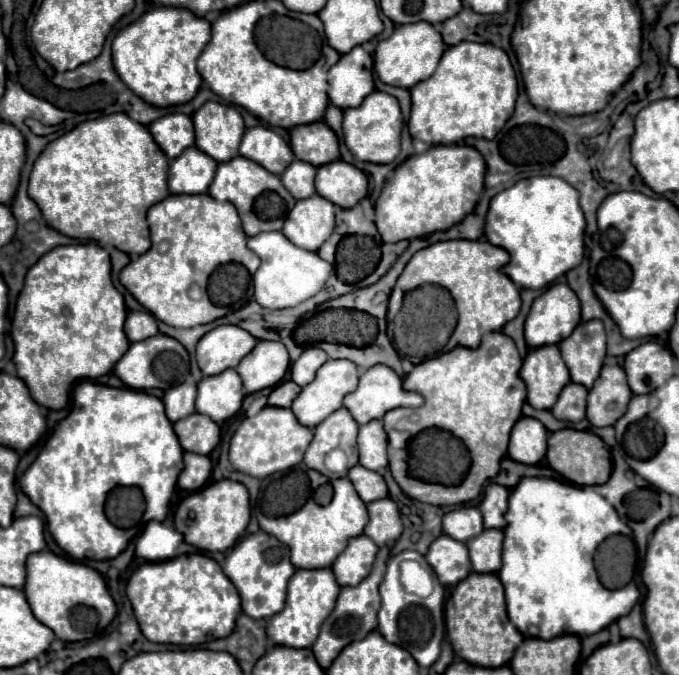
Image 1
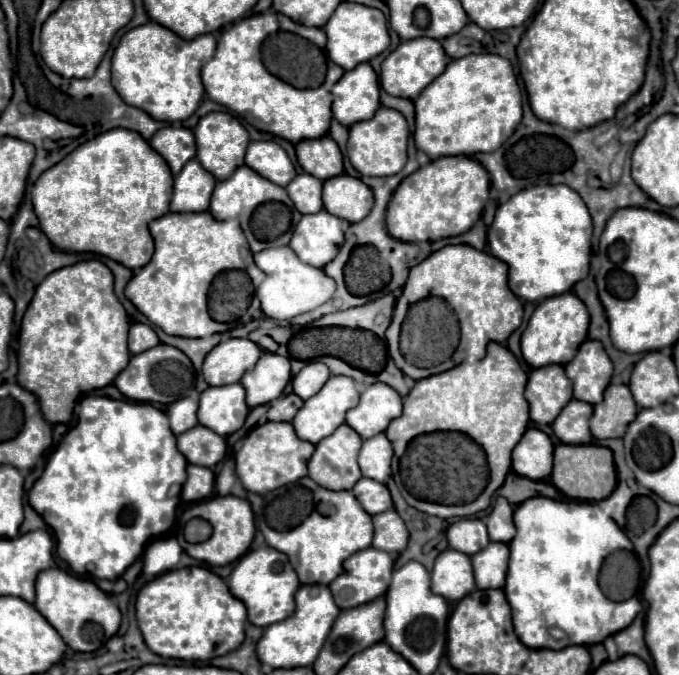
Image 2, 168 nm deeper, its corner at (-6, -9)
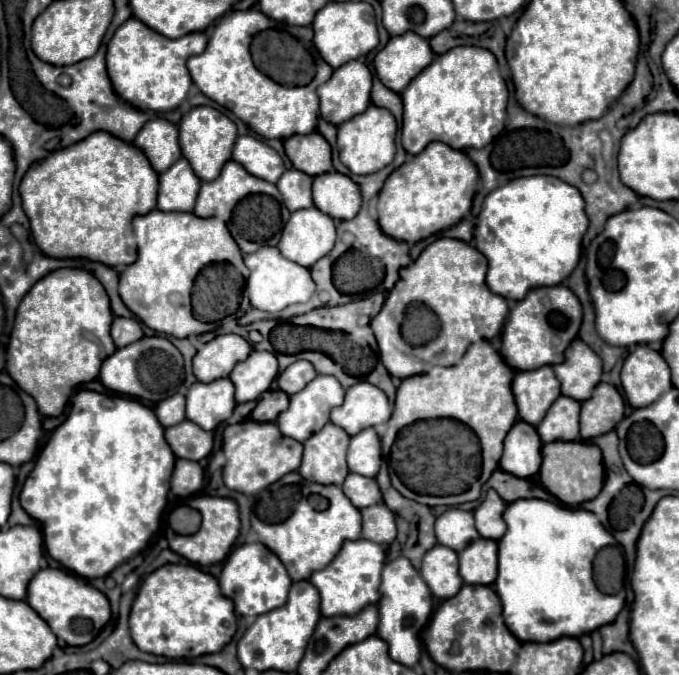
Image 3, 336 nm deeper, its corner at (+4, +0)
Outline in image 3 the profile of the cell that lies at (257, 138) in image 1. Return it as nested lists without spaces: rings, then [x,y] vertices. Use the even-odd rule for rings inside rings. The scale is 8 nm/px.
[[[251,135],[237,137],[233,161],[241,163],[247,173],[253,173],[255,177],[261,177],[269,183],[277,183],[277,179],[285,171],[283,159],[277,155],[277,151]]]

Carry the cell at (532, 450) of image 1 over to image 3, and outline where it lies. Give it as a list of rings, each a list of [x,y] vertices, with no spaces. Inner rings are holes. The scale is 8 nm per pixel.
[[[517,421],[505,437],[501,469],[515,477],[533,477],[541,467],[541,439],[525,421]]]

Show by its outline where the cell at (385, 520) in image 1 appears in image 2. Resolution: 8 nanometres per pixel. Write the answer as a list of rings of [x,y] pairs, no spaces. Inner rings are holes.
[[[387,510],[383,514],[373,516],[375,538],[373,546],[383,552],[401,552],[407,546],[407,528],[395,510]]]

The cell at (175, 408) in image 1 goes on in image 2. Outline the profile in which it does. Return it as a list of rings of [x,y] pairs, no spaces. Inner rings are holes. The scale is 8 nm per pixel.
[[[181,398],[179,402],[173,402],[167,408],[167,416],[169,416],[169,424],[173,434],[181,434],[193,426],[197,426],[197,402],[191,398]]]

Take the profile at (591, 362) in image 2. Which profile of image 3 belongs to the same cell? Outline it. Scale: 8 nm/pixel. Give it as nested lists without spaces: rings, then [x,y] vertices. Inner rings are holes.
[[[575,339],[573,345],[569,345],[565,361],[555,365],[553,371],[561,383],[561,393],[573,397],[575,401],[589,399],[603,373],[601,359],[581,339]]]

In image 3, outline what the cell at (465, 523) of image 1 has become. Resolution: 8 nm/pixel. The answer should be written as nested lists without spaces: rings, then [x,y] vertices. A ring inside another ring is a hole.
[[[447,509],[435,521],[435,537],[441,545],[453,551],[465,549],[465,545],[479,539],[473,513],[463,509]]]

